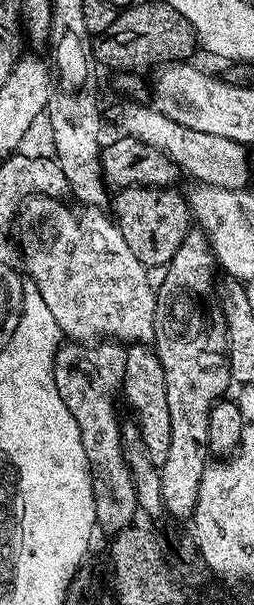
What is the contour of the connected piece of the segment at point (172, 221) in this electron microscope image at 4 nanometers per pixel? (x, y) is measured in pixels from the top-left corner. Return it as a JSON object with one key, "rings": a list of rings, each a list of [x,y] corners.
{"rings":[[[133,185],[128,189],[119,189],[113,194],[113,220],[120,235],[132,250],[132,255],[140,259],[147,267],[159,265],[165,267],[180,251],[180,243],[192,232],[192,214],[187,198],[177,193],[174,187],[151,187],[149,185]]]}

